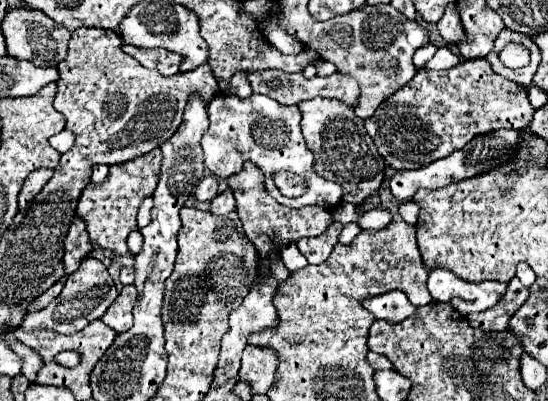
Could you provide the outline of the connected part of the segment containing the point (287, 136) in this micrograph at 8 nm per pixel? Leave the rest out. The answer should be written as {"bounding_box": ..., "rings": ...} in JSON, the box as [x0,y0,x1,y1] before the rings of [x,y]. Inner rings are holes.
{"bounding_box":[201,93,343,209],"rings":[[[217,93],[207,107],[209,111],[209,129],[203,135],[201,147],[205,153],[205,167],[219,179],[227,179],[233,173],[243,169],[245,161],[257,165],[265,176],[264,185],[274,199],[289,208],[302,208],[307,205],[319,205],[323,209],[333,209],[339,205],[343,189],[337,183],[321,179],[313,171],[313,153],[307,149],[301,135],[301,111],[297,105],[281,105],[265,95],[251,95],[249,99],[239,99],[235,95]],[[275,171],[297,171],[309,183],[309,189],[299,199],[283,197],[273,181]]]}

